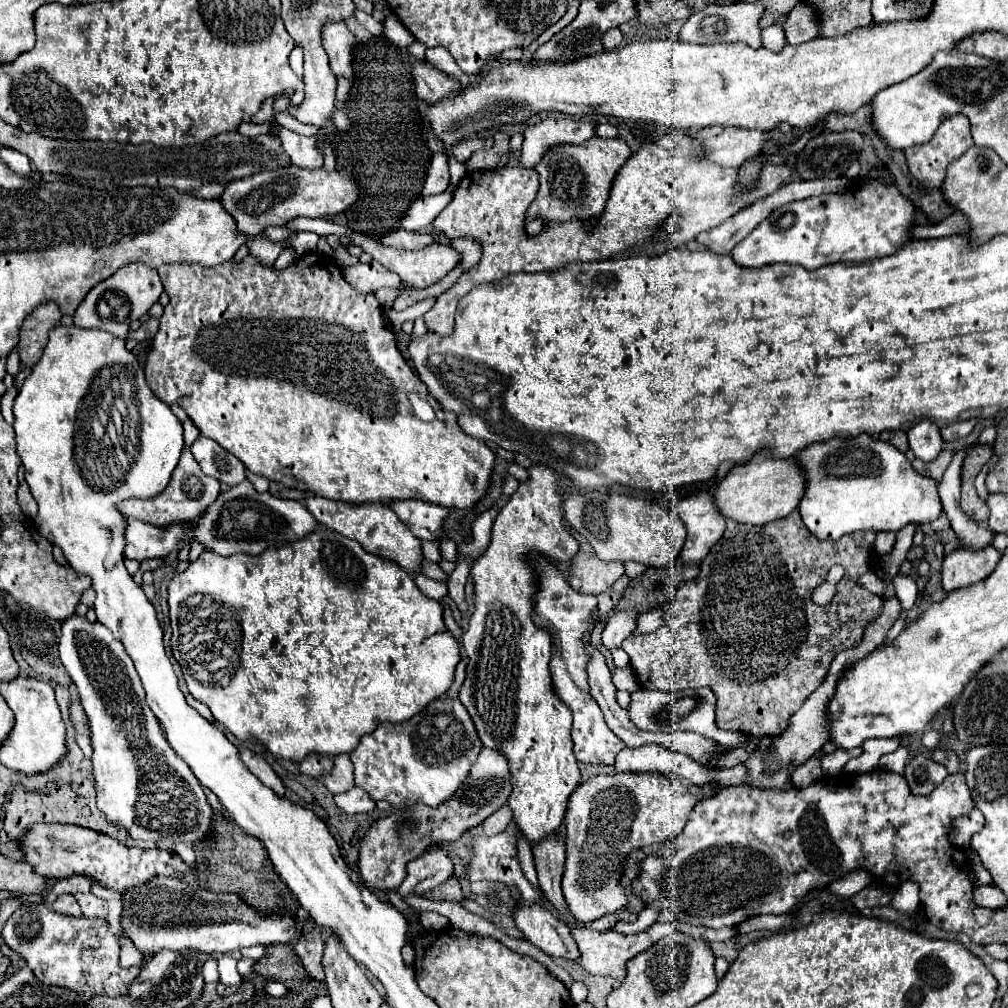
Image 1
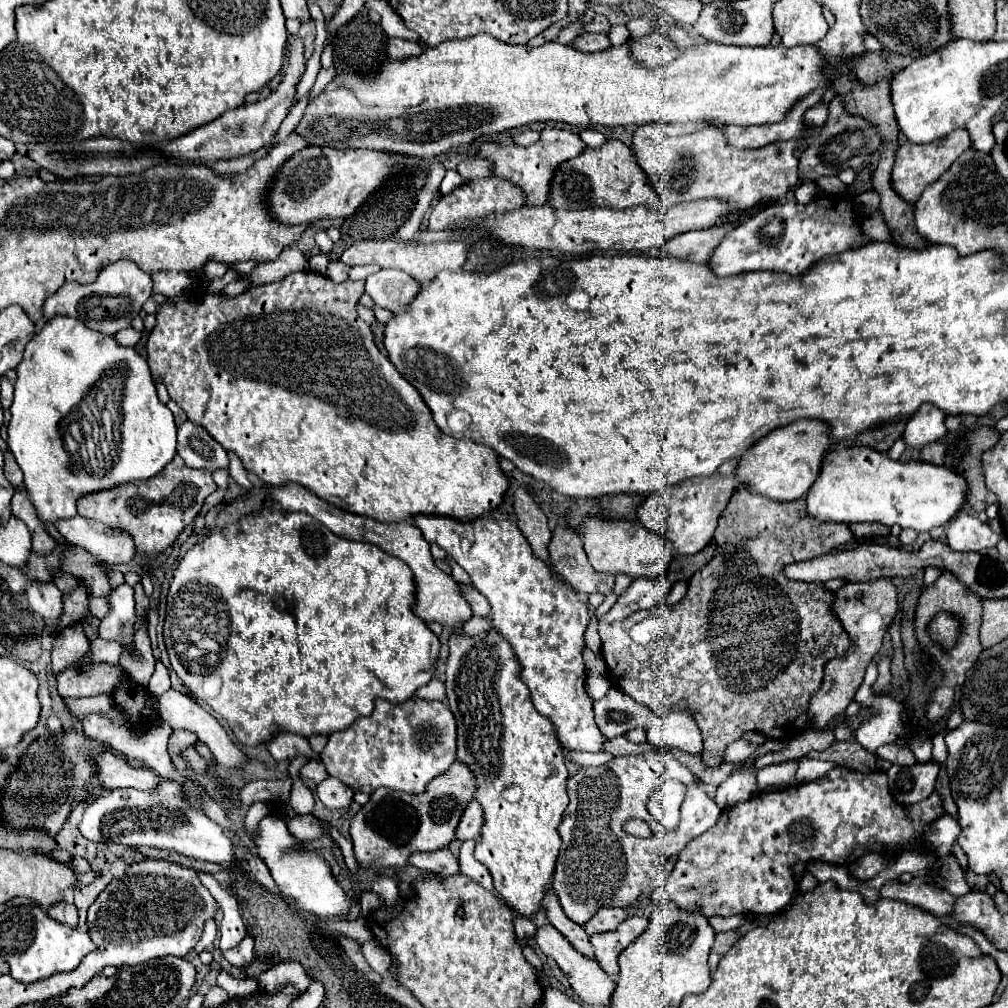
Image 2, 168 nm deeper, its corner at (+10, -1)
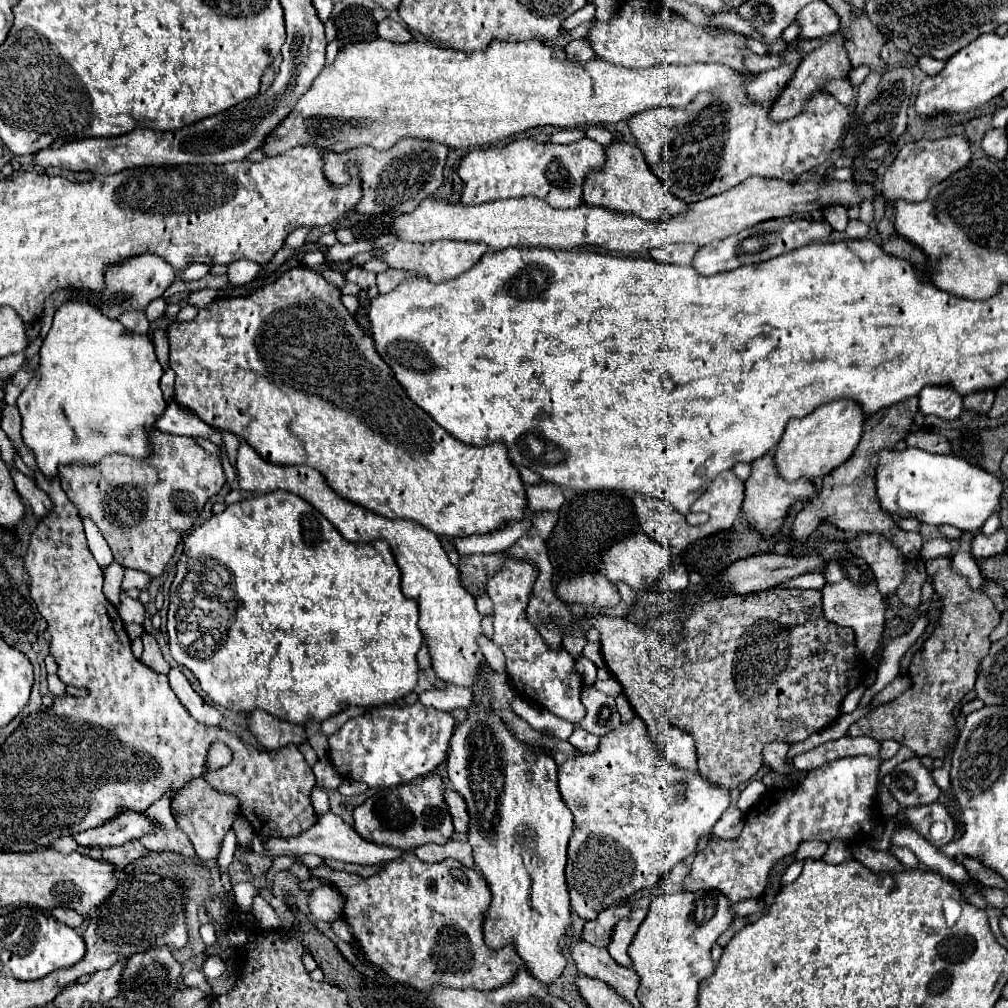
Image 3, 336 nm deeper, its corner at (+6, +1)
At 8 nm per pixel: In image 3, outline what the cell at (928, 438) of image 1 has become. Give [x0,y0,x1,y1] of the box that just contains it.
[920,386,962,422]

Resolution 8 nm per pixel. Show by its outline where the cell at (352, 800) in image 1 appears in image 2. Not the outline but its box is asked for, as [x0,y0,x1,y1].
[318,776,352,808]

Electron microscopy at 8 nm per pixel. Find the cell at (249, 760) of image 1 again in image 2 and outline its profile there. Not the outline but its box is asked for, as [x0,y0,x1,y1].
[158,688,246,770]

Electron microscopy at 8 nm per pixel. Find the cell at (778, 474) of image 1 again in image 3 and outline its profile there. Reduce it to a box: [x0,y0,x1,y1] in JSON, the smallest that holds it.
[774,400,864,482]

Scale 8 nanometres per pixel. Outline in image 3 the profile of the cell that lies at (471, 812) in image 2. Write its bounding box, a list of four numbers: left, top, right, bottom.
[446,788,470,832]

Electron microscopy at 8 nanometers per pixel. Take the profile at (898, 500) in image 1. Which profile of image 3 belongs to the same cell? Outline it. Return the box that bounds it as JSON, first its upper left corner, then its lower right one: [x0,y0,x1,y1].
[874,448,1000,532]

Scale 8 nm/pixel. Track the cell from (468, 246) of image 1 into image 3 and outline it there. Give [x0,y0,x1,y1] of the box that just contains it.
[582,142,688,220]

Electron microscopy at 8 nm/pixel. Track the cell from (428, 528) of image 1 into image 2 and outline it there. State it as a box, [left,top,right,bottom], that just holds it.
[414,516,606,752]

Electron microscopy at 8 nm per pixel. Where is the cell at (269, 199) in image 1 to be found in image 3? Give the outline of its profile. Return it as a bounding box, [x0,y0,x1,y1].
[322,138,448,214]

